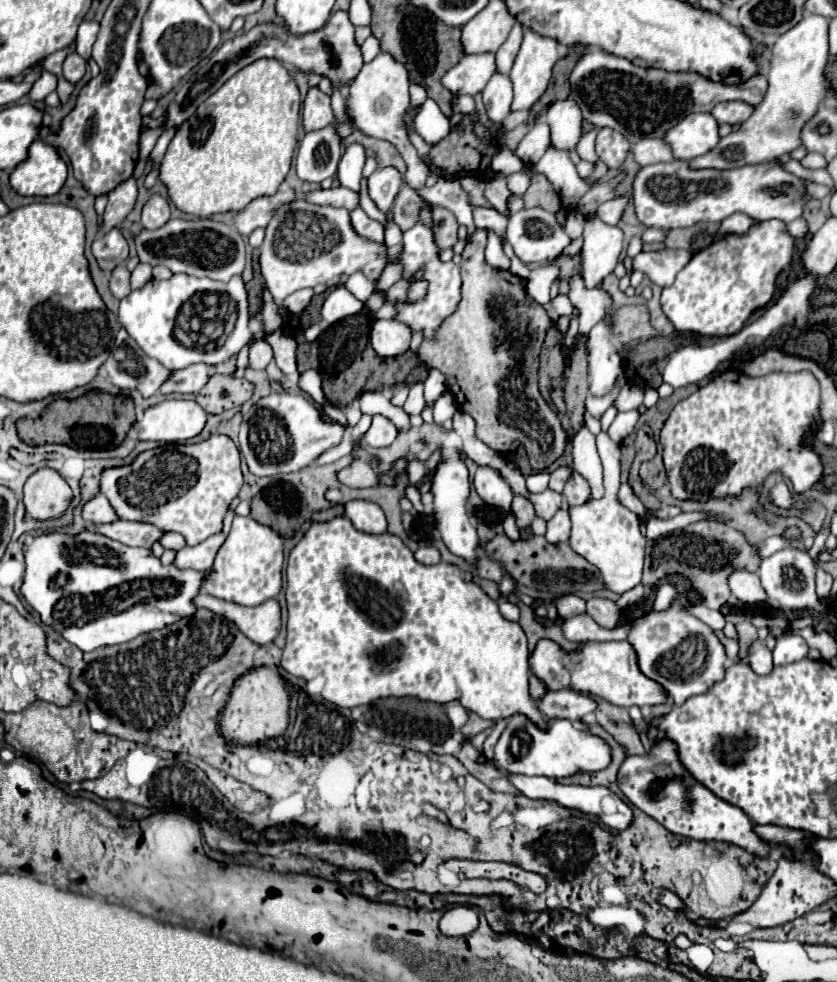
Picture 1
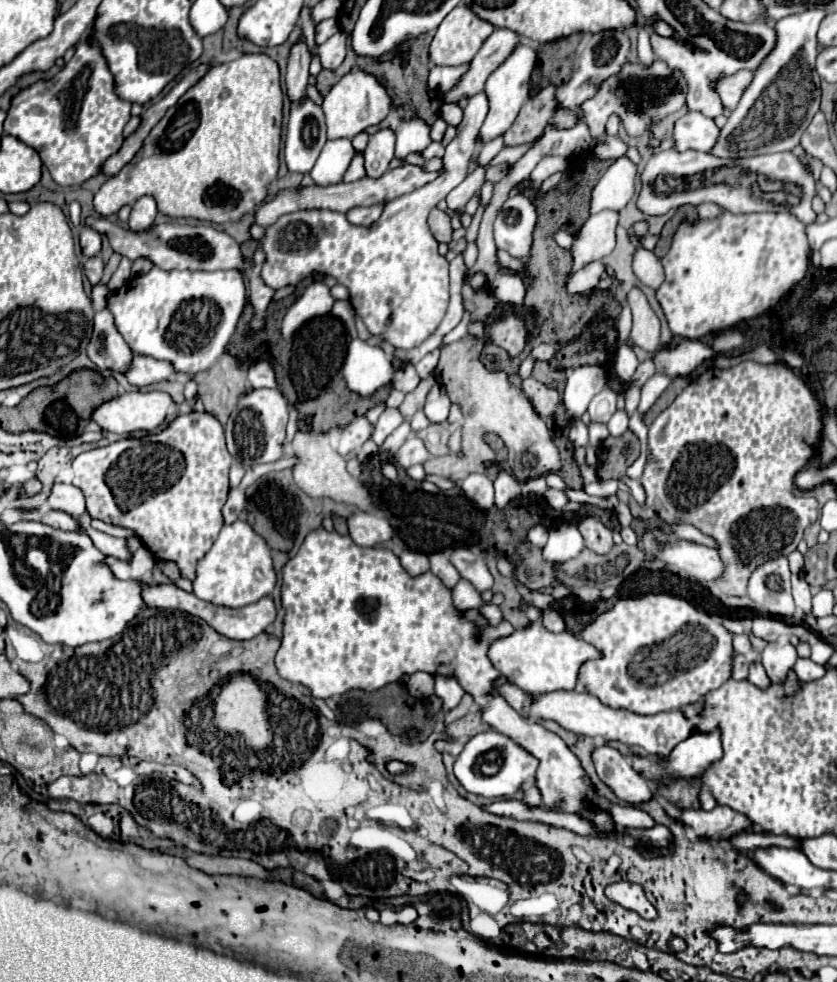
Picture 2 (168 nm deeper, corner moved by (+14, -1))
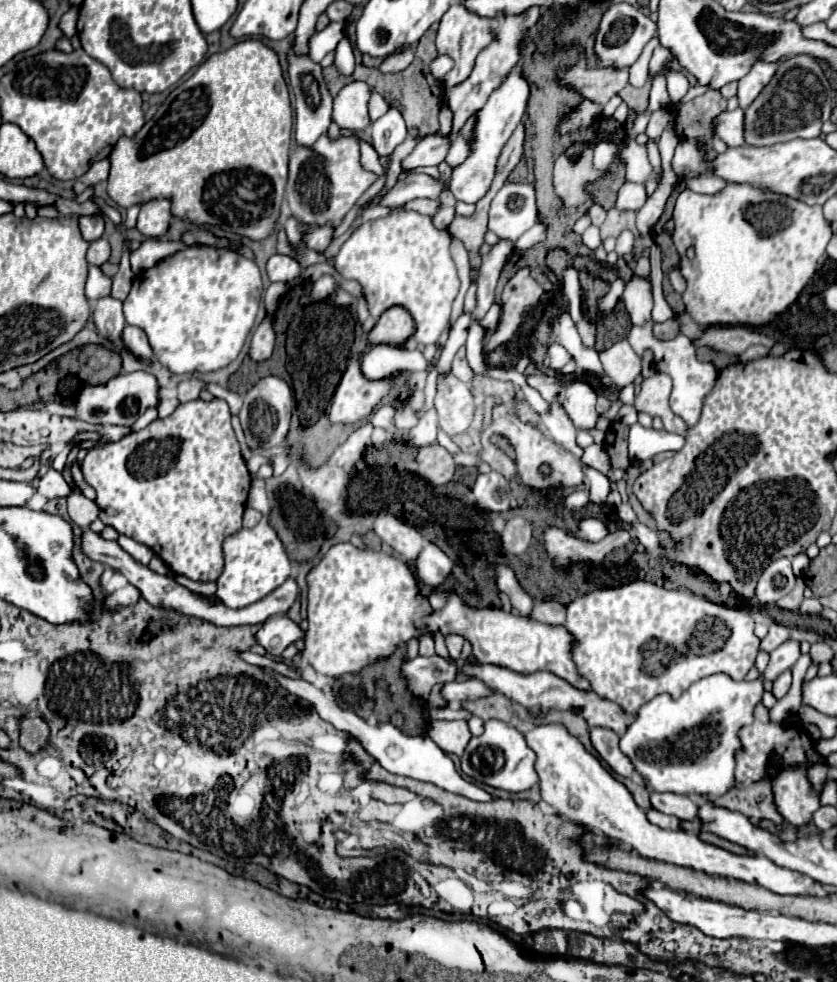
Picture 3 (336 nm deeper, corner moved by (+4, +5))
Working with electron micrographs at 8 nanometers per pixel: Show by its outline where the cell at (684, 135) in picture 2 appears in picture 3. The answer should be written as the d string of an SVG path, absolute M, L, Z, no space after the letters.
M724 111L714 119L714 131L716 137L728 143L728 147L740 147L744 145L744 111Z

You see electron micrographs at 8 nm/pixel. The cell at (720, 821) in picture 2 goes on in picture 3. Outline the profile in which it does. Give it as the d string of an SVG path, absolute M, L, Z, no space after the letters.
M650 793L650 807L668 815L676 815L682 821L690 821L698 813L698 805L680 793Z

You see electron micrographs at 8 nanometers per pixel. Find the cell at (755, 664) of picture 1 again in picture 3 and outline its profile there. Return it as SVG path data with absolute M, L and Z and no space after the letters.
M788 671L788 673L782 673L776 681L774 681L774 697L776 699L782 699L786 693L788 693L788 689L790 689L790 685L792 685L792 673Z

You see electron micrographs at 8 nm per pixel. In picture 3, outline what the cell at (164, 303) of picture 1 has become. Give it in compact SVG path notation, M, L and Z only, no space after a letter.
M188 247L170 257L164 257L152 269L140 273L134 279L132 291L124 301L124 315L130 325L136 325L146 333L154 355L158 355L160 363L172 373L206 373L222 369L238 357L254 325L260 297L262 277L254 261L230 249Z

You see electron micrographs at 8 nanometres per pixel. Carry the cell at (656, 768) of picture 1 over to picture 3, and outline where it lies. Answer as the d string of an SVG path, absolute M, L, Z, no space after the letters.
M592 727L590 729L590 741L594 745L594 749L598 751L598 755L622 777L632 777L634 773L634 765L628 761L628 757L620 751L618 747L618 735L612 729L604 729L604 727Z

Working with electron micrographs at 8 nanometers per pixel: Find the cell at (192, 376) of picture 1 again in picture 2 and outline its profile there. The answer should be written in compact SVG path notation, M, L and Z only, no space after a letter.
M136 355L134 361L132 361L130 371L126 373L126 379L128 379L130 385L146 387L146 385L152 385L152 383L168 381L168 379L172 379L174 375L176 375L176 371L174 371L174 365L172 365L172 363Z

